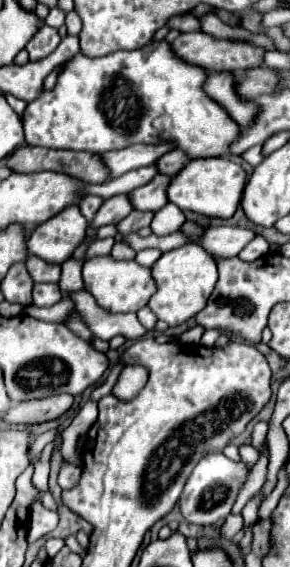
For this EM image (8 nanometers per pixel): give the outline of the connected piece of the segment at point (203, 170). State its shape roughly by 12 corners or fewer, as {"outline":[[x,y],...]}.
{"outline":[[228,158],[190,160],[166,196],[184,212],[230,218],[246,172]]}

